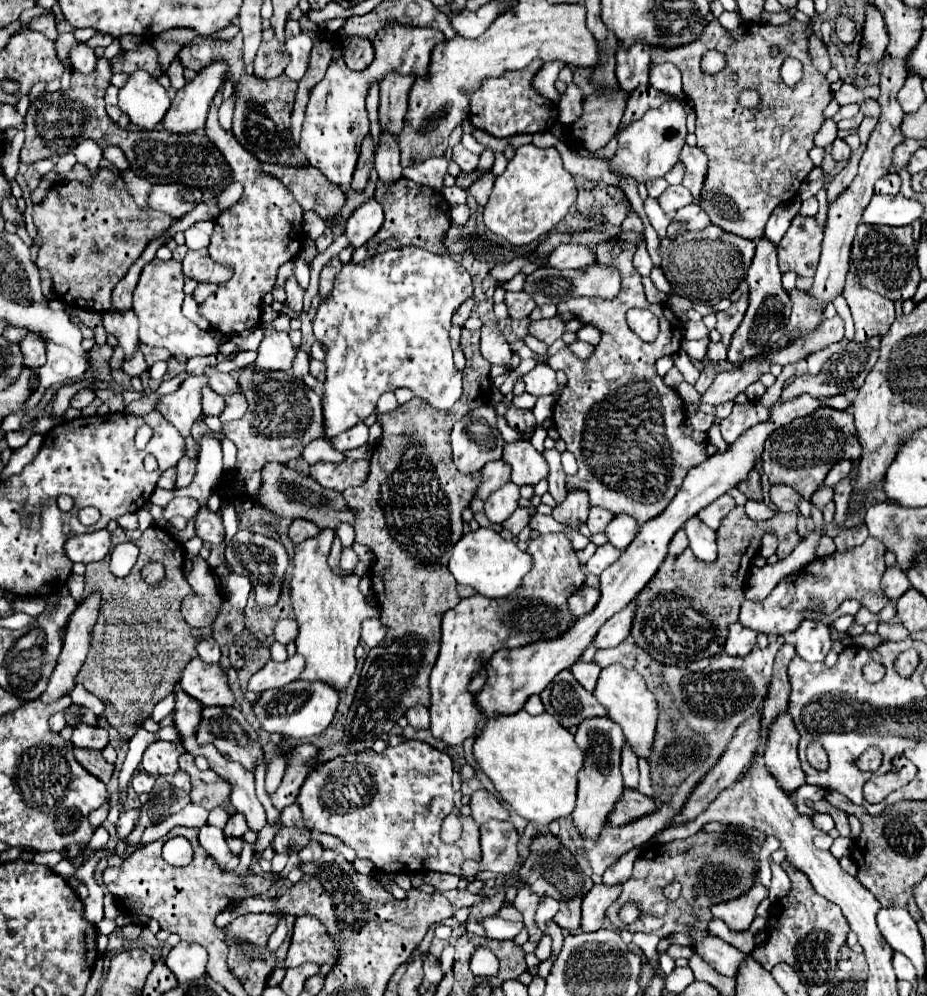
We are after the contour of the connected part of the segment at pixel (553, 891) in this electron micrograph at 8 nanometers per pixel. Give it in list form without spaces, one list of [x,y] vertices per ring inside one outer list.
[[[539,832],[533,838],[533,842],[529,846],[529,856],[519,868],[519,876],[531,884],[535,894],[539,894],[539,896],[549,894],[561,902],[561,908],[553,918],[553,922],[561,930],[567,930],[567,932],[581,930],[581,902],[583,902],[585,894],[593,888],[593,880],[581,872],[575,856],[571,856],[569,848],[565,848],[557,836],[553,836],[551,832]]]

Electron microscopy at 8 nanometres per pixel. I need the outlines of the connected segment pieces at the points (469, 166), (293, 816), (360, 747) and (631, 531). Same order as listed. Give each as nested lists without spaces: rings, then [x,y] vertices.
[[[457,144],[457,146],[453,146],[453,160],[465,172],[465,170],[475,170],[477,168],[479,156],[473,154],[473,152],[469,152],[467,148],[463,148],[463,144]]]
[[[297,804],[287,806],[281,814],[281,820],[283,820],[283,826],[287,826],[287,828],[291,828],[291,826],[301,826],[303,828],[305,826],[303,818],[301,818],[301,808]]]
[[[465,330],[461,332],[461,350],[465,352],[467,366],[463,370],[463,396],[457,400],[453,410],[433,410],[423,398],[411,398],[409,402],[401,404],[397,410],[379,414],[377,422],[383,428],[381,442],[373,450],[371,458],[371,470],[367,480],[361,486],[347,488],[343,492],[347,504],[357,512],[357,524],[355,524],[355,542],[365,544],[375,554],[375,564],[371,566],[371,582],[377,606],[381,608],[381,620],[389,628],[385,640],[371,648],[363,670],[361,680],[357,686],[357,694],[353,700],[353,706],[347,716],[347,728],[345,736],[339,744],[333,748],[321,750],[317,756],[317,762],[327,762],[335,756],[349,754],[349,752],[363,752],[375,744],[375,740],[381,734],[387,734],[397,720],[415,704],[429,706],[429,674],[435,666],[437,654],[439,654],[439,638],[441,638],[441,616],[449,608],[459,604],[459,596],[455,592],[455,578],[447,568],[447,562],[451,558],[453,544],[463,536],[463,520],[461,512],[469,506],[481,474],[469,474],[463,476],[455,470],[451,448],[449,448],[449,434],[457,420],[461,420],[469,410],[475,410],[477,406],[487,404],[491,380],[489,380],[489,368],[491,364],[481,356],[479,352],[479,330]]]
[[[619,514],[613,518],[613,522],[607,526],[605,534],[609,538],[609,544],[617,546],[617,550],[627,548],[637,532],[637,522],[629,514]]]

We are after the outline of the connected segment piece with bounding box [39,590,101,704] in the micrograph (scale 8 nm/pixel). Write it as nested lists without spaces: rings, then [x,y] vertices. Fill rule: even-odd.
[[[93,590],[79,606],[77,610],[71,614],[69,622],[67,622],[67,630],[65,630],[65,636],[63,636],[63,650],[61,650],[61,656],[59,656],[59,662],[49,678],[49,686],[47,690],[41,694],[39,700],[43,700],[45,704],[53,702],[53,700],[59,700],[65,696],[65,692],[71,692],[73,686],[75,686],[75,678],[81,670],[81,666],[85,664],[85,654],[89,652],[89,642],[91,642],[91,632],[93,632],[93,622],[97,622],[97,614],[99,614],[99,606],[101,606],[101,592],[99,590]]]

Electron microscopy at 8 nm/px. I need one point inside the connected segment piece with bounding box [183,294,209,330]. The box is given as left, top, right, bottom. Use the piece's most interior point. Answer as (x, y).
(190, 308)

